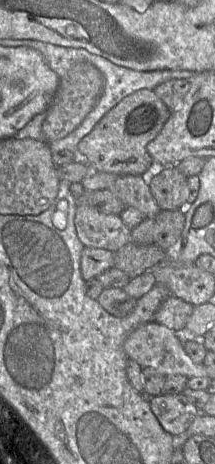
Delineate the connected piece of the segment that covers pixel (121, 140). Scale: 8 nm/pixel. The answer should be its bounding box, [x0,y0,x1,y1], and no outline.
[77,90,171,176]

